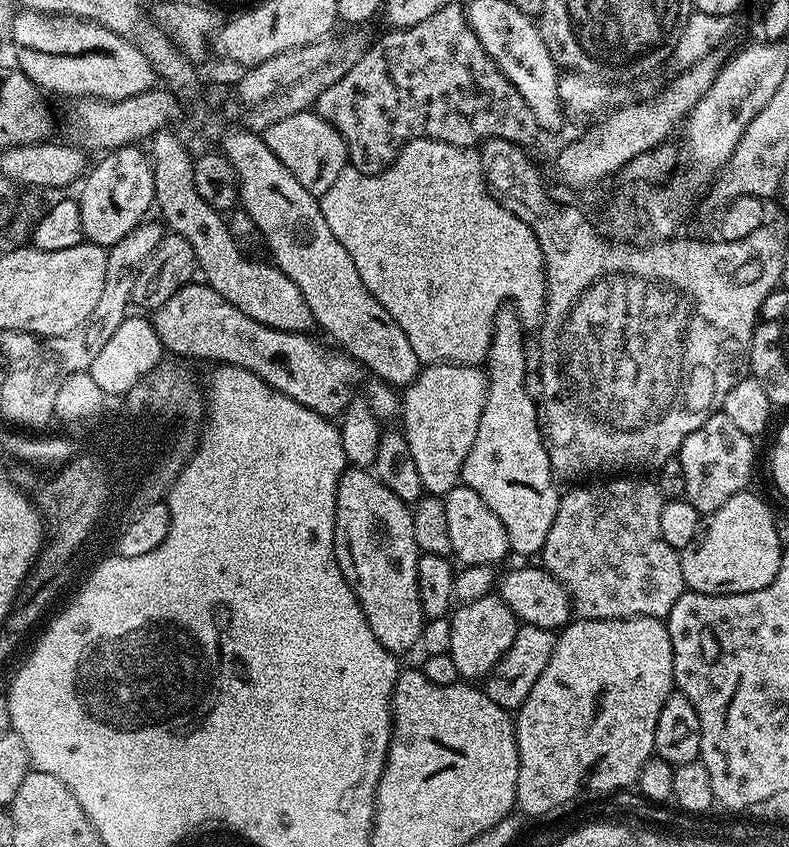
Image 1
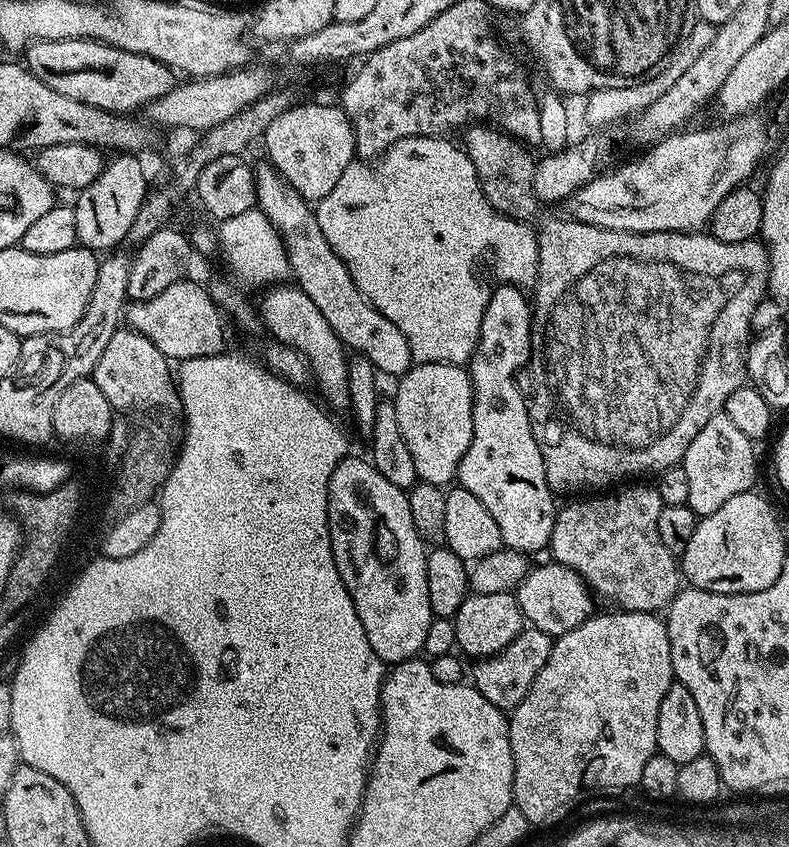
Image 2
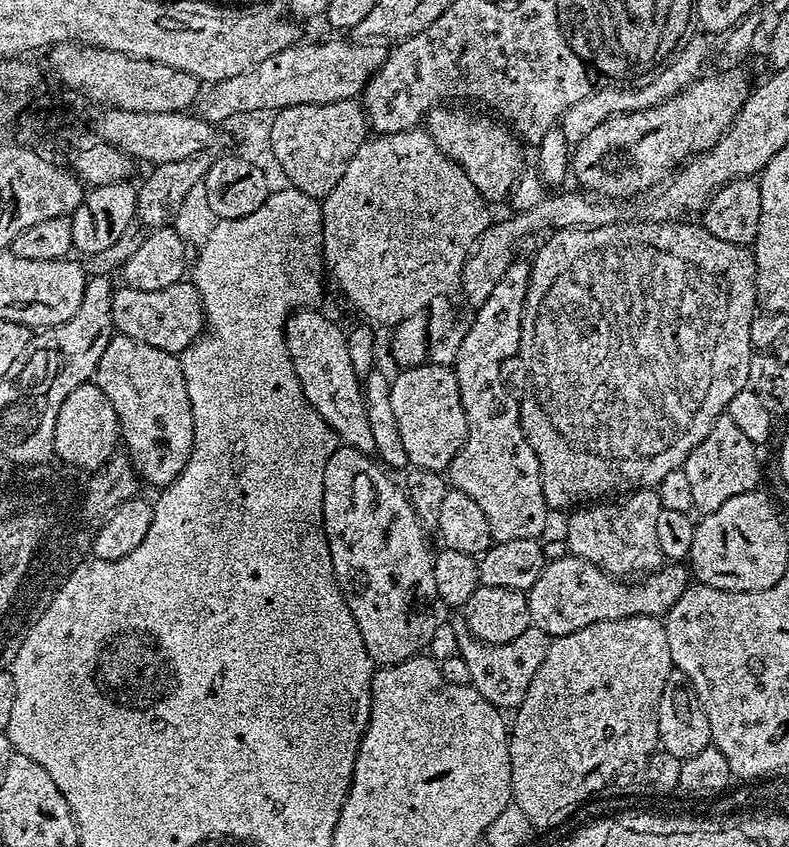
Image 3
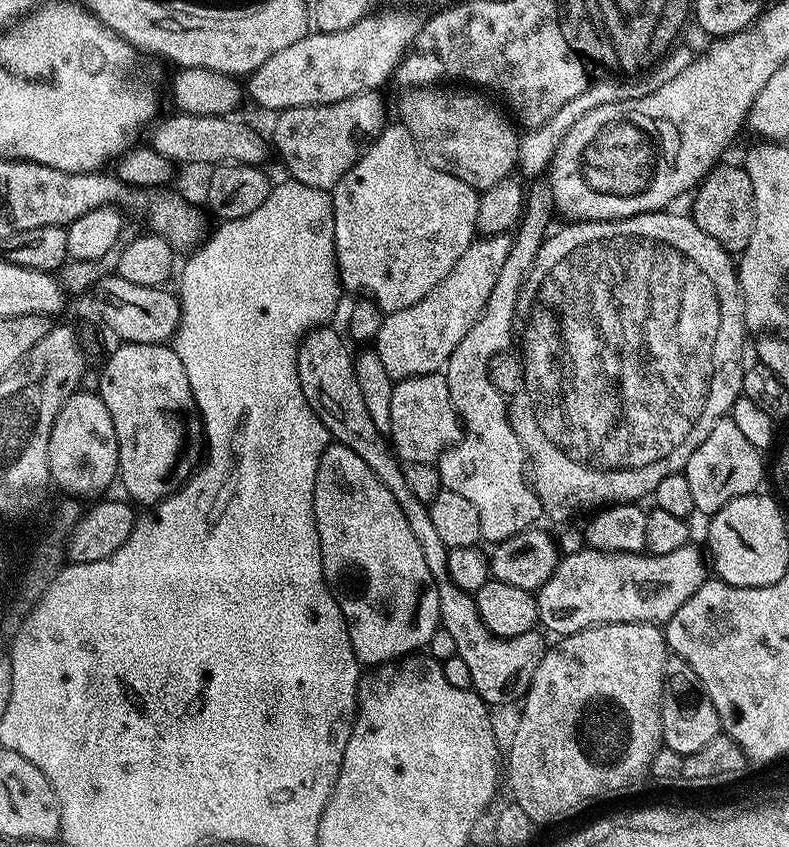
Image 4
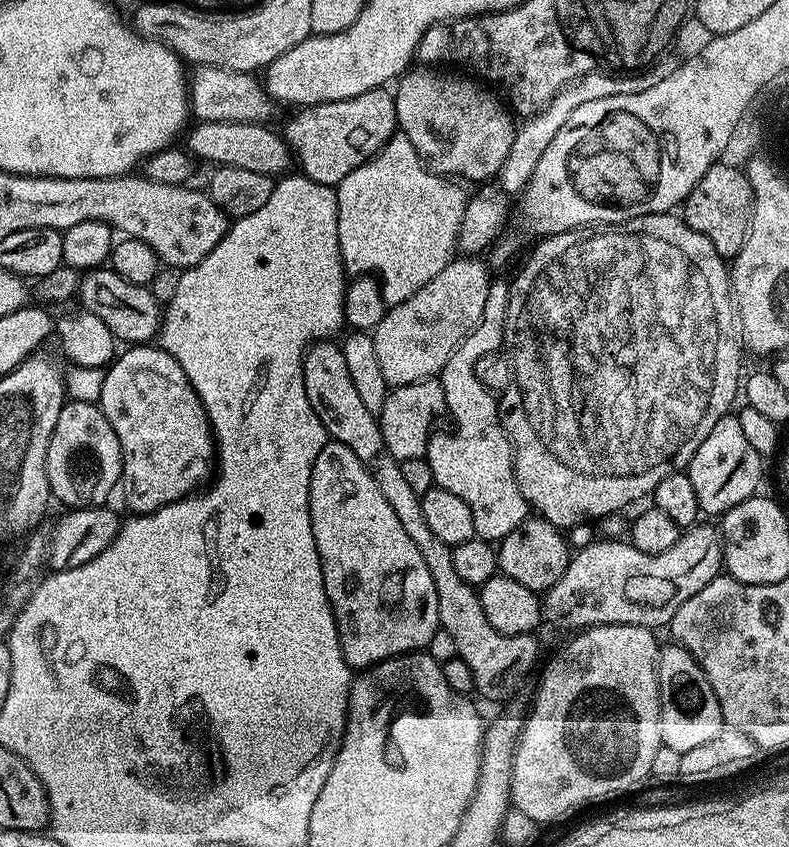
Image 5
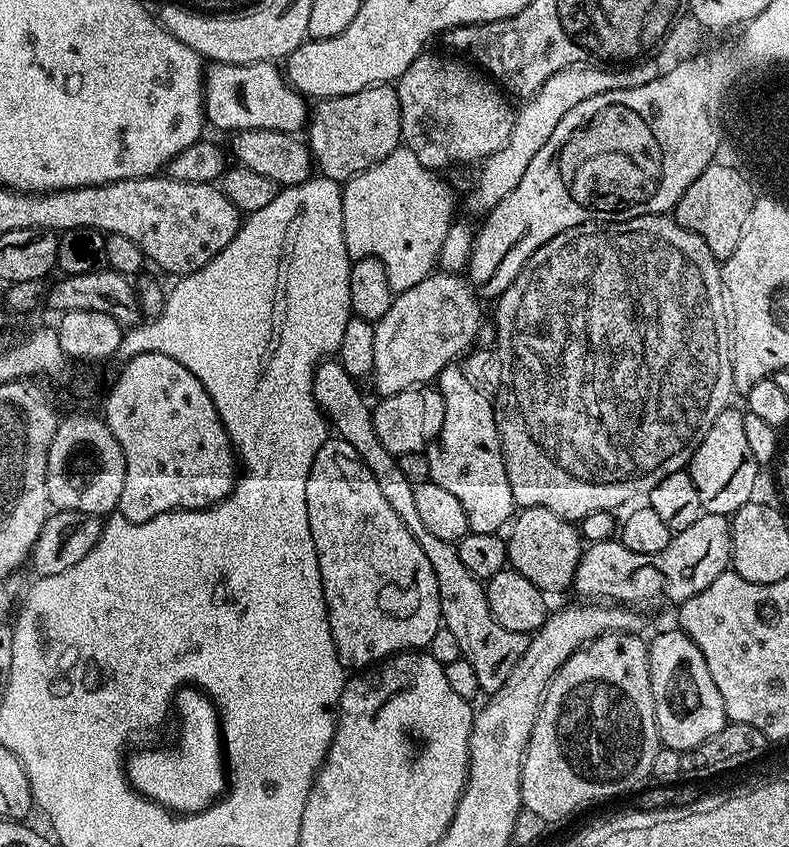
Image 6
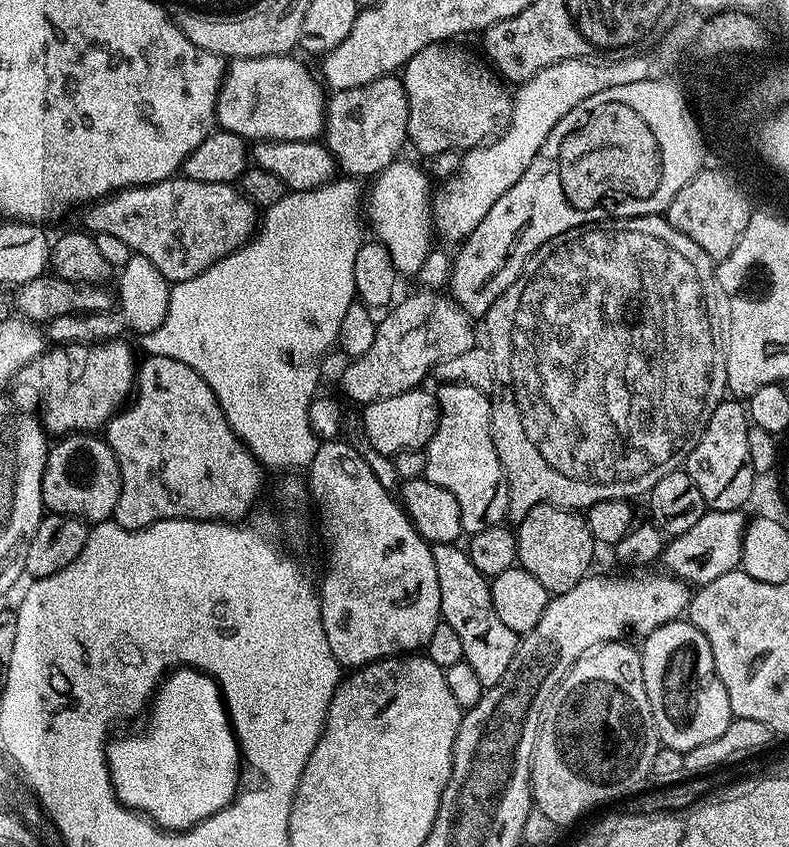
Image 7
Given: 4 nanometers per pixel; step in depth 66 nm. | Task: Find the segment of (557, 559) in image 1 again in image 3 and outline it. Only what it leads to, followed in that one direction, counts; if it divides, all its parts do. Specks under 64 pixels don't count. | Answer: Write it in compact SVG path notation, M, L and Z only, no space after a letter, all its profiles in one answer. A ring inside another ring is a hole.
M637 488L635 492L609 499L607 502L592 502L580 506L571 513L568 520L568 548L571 555L582 558L613 578L639 578L656 571L665 563L662 550L658 550L658 534L654 525L660 513L660 493L651 488Z

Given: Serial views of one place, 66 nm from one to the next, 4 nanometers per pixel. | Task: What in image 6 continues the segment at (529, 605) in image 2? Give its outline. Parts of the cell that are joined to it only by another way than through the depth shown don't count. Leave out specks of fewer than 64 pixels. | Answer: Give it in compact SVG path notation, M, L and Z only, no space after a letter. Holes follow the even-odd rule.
M705 512L698 522L675 533L670 546L658 550L658 554L634 554L616 538L589 543L578 562L574 592L585 596L580 598L588 602L615 602L632 610L660 608L664 596L668 600L683 602L706 590L714 578L729 571L731 558L732 525L729 517Z

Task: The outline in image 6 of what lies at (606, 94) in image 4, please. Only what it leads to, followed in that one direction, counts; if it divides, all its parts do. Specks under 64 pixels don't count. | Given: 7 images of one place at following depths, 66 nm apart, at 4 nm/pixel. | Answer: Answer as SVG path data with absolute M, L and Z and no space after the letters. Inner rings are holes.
M657 66L642 67L633 72L618 74L605 74L604 71L588 70L586 68L563 68L561 72L555 72L541 88L536 91L535 96L527 101L524 109L516 112L516 121L510 130L510 138L493 156L479 165L480 181L476 184L476 197L472 204L480 211L480 214L487 213L510 190L522 182L522 174L526 174L526 166L530 166L530 158L542 150L546 138L554 134L554 126L578 106L578 102L586 102L586 98L594 98L594 94L606 94L610 90L622 90L623 88L637 88L646 86L646 82L654 82L654 78L660 76L661 69Z

